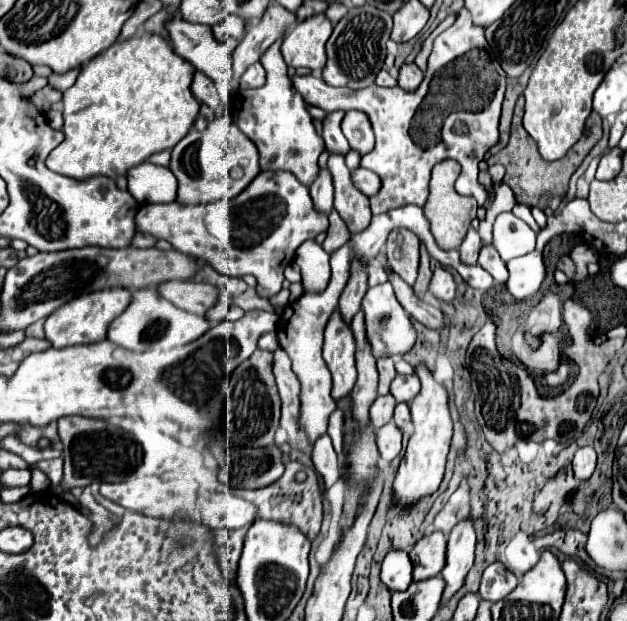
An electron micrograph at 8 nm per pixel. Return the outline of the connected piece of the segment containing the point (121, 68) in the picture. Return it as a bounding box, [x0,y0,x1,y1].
[47,33,199,179]

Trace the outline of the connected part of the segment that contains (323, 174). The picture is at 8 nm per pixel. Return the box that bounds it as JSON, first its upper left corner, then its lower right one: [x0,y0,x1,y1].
[309,167,333,213]

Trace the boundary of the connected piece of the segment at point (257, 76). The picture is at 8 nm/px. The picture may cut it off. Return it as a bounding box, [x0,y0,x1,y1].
[241,63,265,89]

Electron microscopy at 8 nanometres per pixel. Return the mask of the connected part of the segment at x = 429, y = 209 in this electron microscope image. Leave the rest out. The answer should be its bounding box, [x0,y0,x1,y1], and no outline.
[423,159,477,249]

